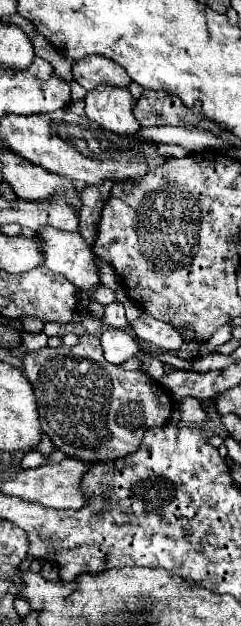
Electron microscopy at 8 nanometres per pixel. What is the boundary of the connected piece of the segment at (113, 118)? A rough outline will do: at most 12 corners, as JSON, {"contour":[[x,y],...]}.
{"contour":[[97,86],[85,116],[121,136],[139,130],[127,88]]}

